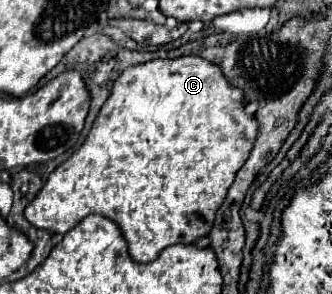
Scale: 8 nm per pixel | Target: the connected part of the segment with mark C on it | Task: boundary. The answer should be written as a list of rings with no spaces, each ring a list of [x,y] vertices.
[[[178,57],[178,59],[154,59],[148,63],[140,63],[140,65],[132,65],[128,69],[124,69],[124,73],[114,81],[112,85],[112,93],[106,99],[106,103],[102,105],[88,137],[86,143],[76,151],[67,161],[54,169],[48,177],[48,181],[44,183],[42,191],[34,197],[34,201],[28,203],[24,217],[28,219],[30,225],[34,225],[36,229],[44,229],[44,231],[54,231],[54,233],[68,233],[76,223],[80,223],[86,215],[90,213],[98,213],[104,215],[108,219],[112,219],[114,223],[118,223],[124,241],[128,243],[128,253],[134,261],[138,263],[146,263],[152,261],[154,257],[158,257],[158,253],[168,247],[168,245],[176,245],[176,243],[194,243],[196,239],[208,235],[210,231],[210,223],[214,221],[214,213],[216,209],[222,205],[226,191],[230,187],[230,183],[234,181],[234,175],[238,171],[238,167],[242,167],[242,163],[246,161],[246,155],[250,153],[250,147],[254,143],[254,135],[256,135],[258,123],[254,123],[252,115],[244,113],[244,103],[242,103],[242,91],[238,91],[236,87],[230,87],[230,83],[226,83],[222,71],[218,71],[218,65],[204,61],[200,57]]]

